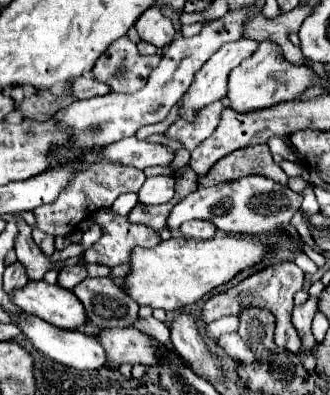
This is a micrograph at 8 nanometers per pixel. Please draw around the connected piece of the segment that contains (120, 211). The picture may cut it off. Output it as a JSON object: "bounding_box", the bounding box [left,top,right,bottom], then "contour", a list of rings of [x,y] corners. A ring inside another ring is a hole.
{"bounding_box":[110,192,138,216],"contour":[[[126,192],[126,194],[122,194],[122,196],[112,204],[110,210],[114,210],[114,214],[118,214],[118,216],[126,216],[126,214],[136,206],[136,202],[138,202],[138,194]]]}

